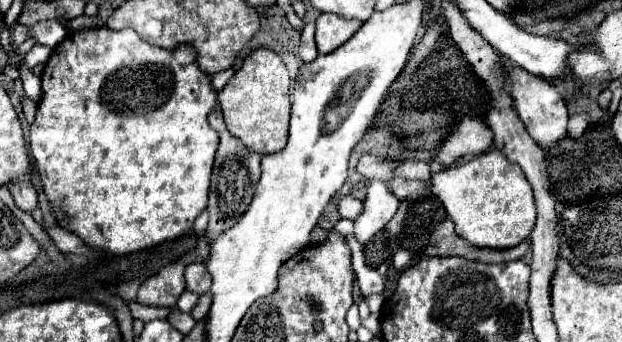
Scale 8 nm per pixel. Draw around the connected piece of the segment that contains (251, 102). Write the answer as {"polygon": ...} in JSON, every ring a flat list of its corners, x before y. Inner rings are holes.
{"polygon":[[258,49,244,59,244,65,236,71,234,79,218,91,218,105,222,109,228,131,244,143,244,147,258,155,270,155,282,151,288,141,290,125,290,77,282,59,268,51]]}

